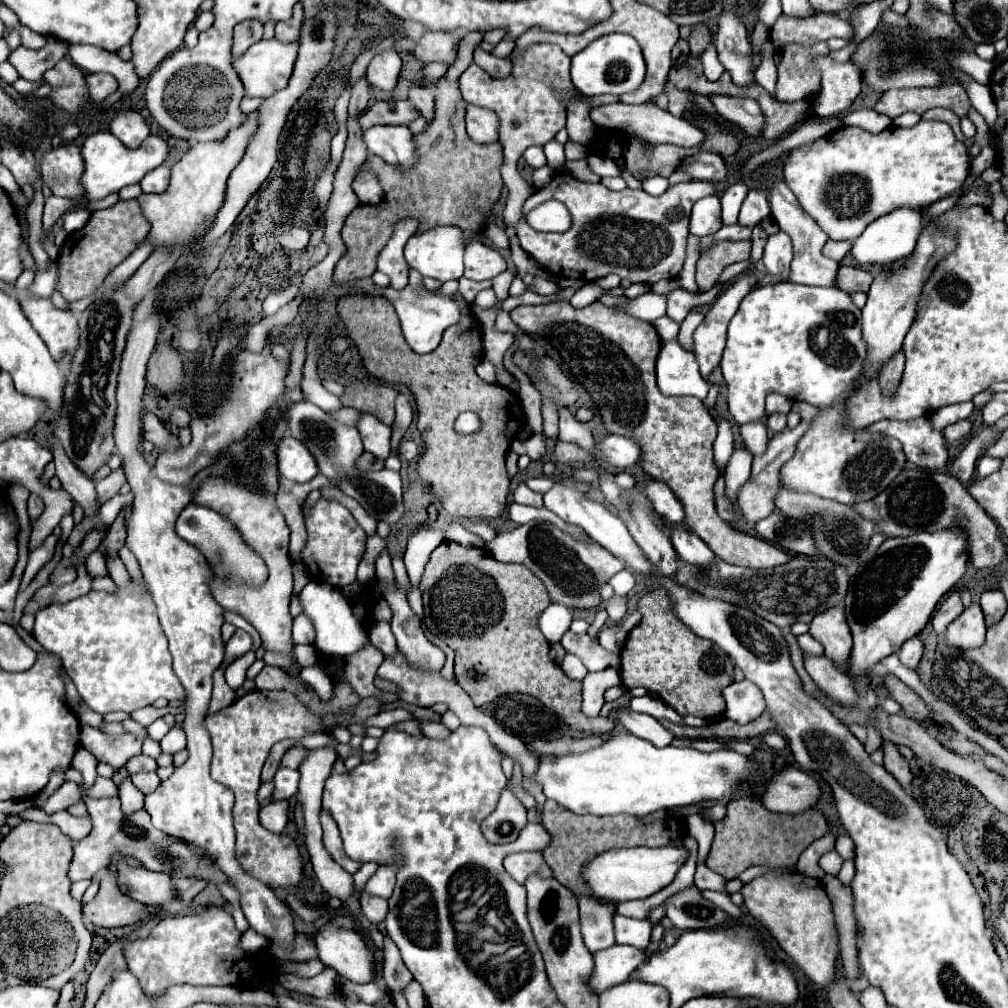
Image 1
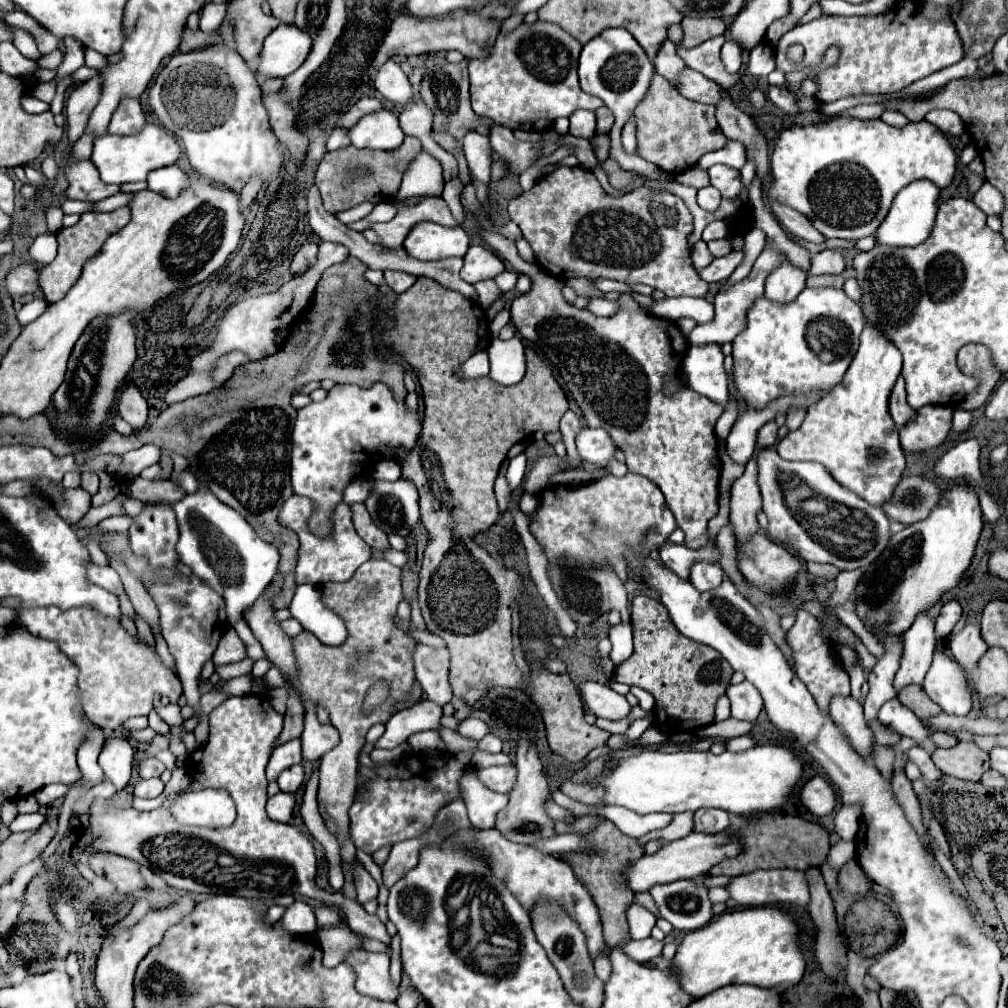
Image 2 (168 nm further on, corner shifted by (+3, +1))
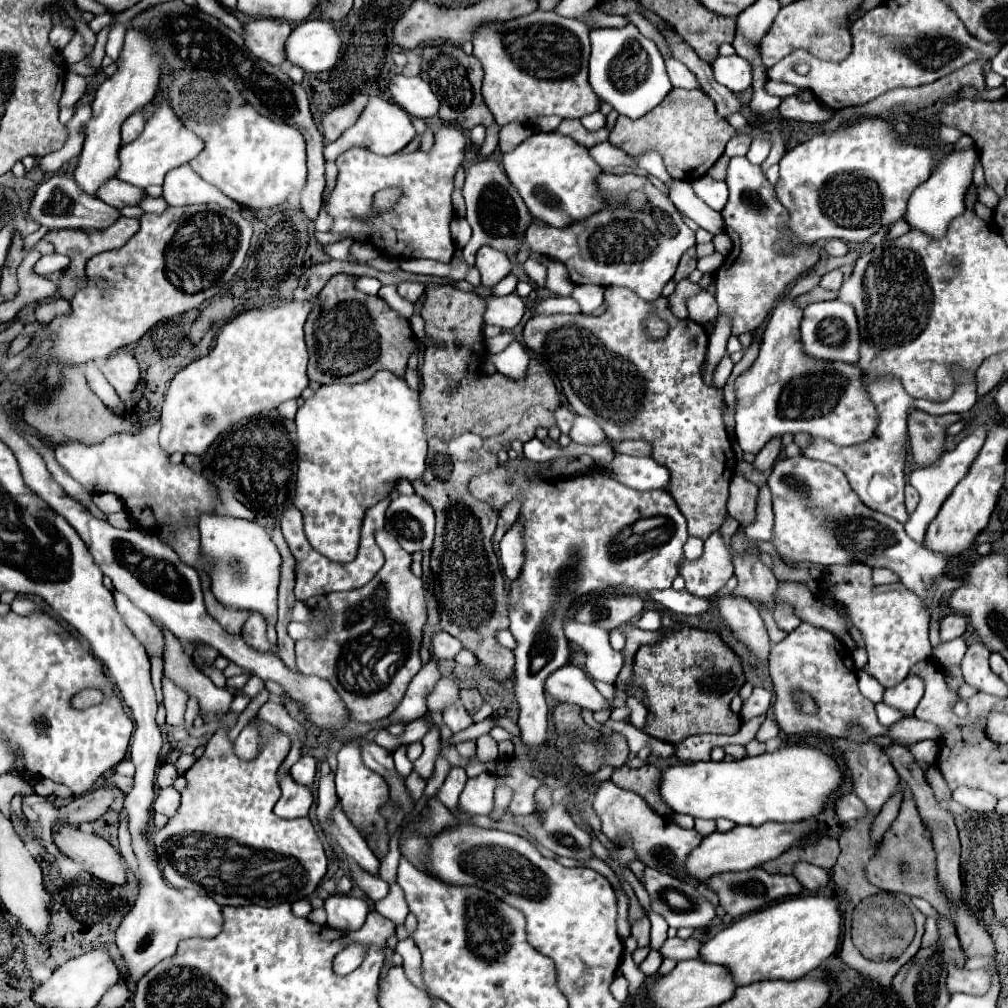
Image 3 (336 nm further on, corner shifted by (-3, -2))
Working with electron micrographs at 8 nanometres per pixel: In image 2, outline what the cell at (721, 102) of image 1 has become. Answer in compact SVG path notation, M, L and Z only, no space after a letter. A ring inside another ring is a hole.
M685 68L679 76L679 92L689 98L689 100L695 100L695 102L701 102L701 104L719 104L721 102L721 88L705 78L703 74L691 70L691 68Z

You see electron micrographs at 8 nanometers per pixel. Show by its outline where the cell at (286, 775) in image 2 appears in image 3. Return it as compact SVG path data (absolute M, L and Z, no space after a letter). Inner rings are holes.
M303 755L293 767L291 767L291 777L299 781L301 785L311 785L315 779L317 771L317 761L311 755Z

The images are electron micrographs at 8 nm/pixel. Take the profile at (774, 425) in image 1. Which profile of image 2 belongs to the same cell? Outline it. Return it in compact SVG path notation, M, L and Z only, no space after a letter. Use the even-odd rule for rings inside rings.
M775 420L767 422L765 426L761 426L761 430L759 430L759 434L757 434L757 444L759 444L761 448L773 446L775 440L777 440L777 428L779 428L779 426L777 426Z

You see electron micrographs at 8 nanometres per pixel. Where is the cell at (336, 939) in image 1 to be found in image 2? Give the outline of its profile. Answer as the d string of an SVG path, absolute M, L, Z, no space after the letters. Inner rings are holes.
M357 948L351 950L351 954L345 958L345 964L355 970L357 992L387 1002L397 1000L397 986L393 986L389 980L389 954Z

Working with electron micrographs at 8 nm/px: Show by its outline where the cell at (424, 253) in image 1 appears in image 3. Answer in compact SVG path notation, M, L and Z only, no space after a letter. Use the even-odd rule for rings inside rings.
M443 123L441 129L435 133L435 143L429 151L413 151L413 153L395 153L389 157L381 157L371 153L365 147L351 147L343 155L337 157L337 187L333 189L329 201L323 205L323 209L333 217L331 233L349 237L349 239L369 239L375 249L379 249L381 255L397 261L397 257L405 259L433 259L439 263L449 263L455 253L455 241L451 239L449 223L455 217L455 209L449 207L451 193L455 191L455 173L465 163L465 145L467 137L461 131L461 127ZM397 187L403 195L397 201L395 207L387 211L379 211L373 207L373 195L379 189Z

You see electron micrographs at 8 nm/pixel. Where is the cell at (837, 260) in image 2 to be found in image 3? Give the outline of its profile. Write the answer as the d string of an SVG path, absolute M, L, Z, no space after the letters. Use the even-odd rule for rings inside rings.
M835 269L835 271L829 271L827 275L823 275L819 285L821 285L823 289L831 289L831 291L837 291L837 289L841 287L841 283L843 283L843 273Z

